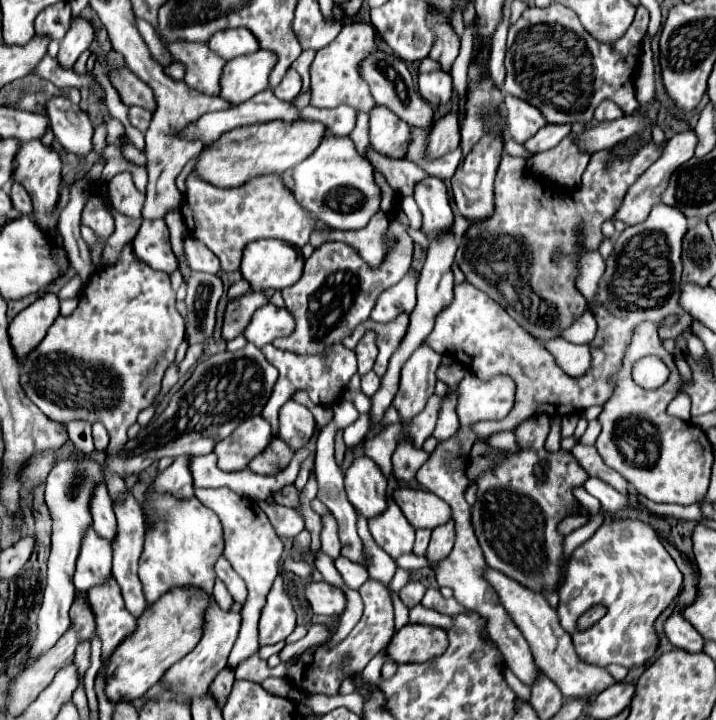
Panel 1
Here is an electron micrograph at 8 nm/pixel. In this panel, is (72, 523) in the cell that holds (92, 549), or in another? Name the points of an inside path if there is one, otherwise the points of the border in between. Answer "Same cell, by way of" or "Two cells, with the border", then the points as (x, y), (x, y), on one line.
Two cells, with the border (77, 594), (76, 588), (73, 584), (75, 564), (80, 552), (81, 544), (83, 542), (84, 533), (87, 532), (89, 526), (91, 526)

